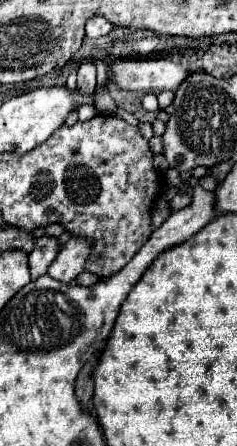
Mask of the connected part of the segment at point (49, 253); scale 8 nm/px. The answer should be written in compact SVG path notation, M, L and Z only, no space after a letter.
M43 235L37 239L35 249L29 253L29 271L31 271L31 279L35 281L39 275L45 275L49 265L55 261L55 257L59 255L61 243L57 237L49 237Z

